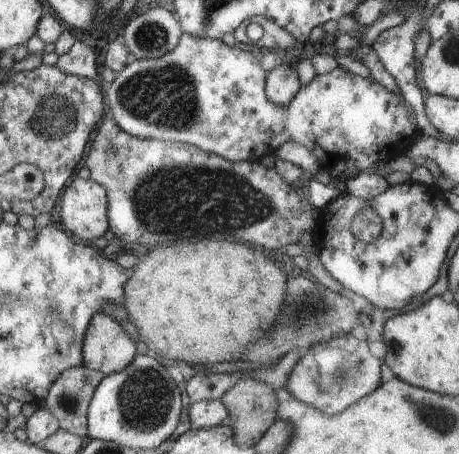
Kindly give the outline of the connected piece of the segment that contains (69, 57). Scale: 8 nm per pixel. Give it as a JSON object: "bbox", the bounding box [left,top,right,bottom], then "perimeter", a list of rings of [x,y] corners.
{"bbox":[56,41,101,81],"perimeter":[[[76,41],[69,52],[58,56],[56,67],[70,75],[101,81],[97,78],[97,53],[81,41]]]}

